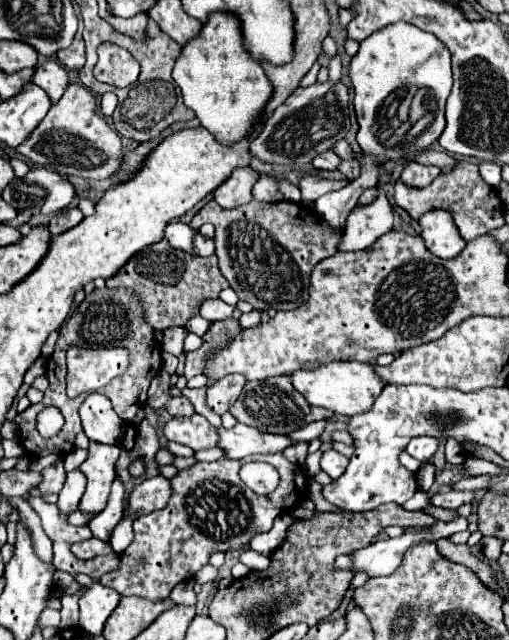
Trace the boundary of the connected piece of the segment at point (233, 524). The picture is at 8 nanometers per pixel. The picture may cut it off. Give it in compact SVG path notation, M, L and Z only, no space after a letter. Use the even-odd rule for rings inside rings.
M278 452L270 456L256 454L244 460L196 462L172 478L172 488L174 492L166 508L134 520L134 540L122 554L118 570L100 578L104 586L114 588L120 596L136 594L146 600L170 598L172 588L194 578L214 552L246 548L256 534L272 528L276 516L298 508L308 494L308 478L301 467L286 462ZM246 462L272 464L280 474L278 488L268 496L256 496L252 490L244 490L238 470Z

